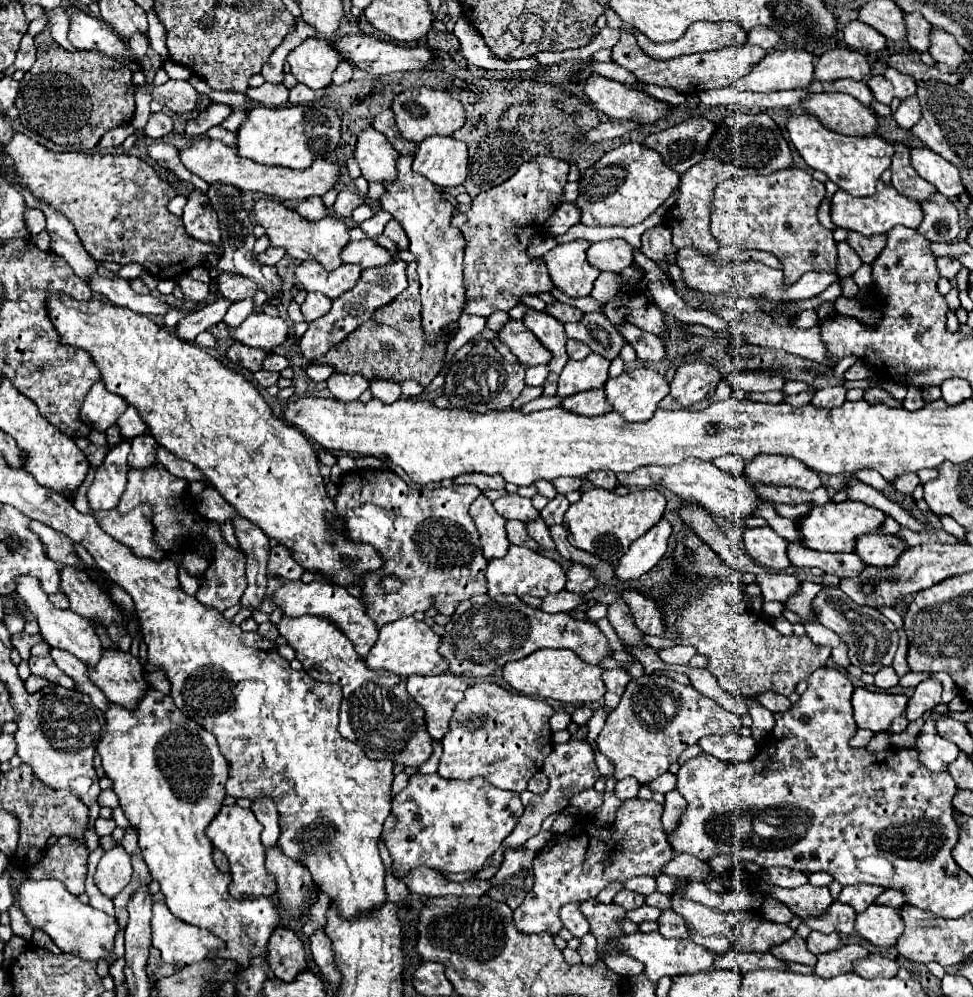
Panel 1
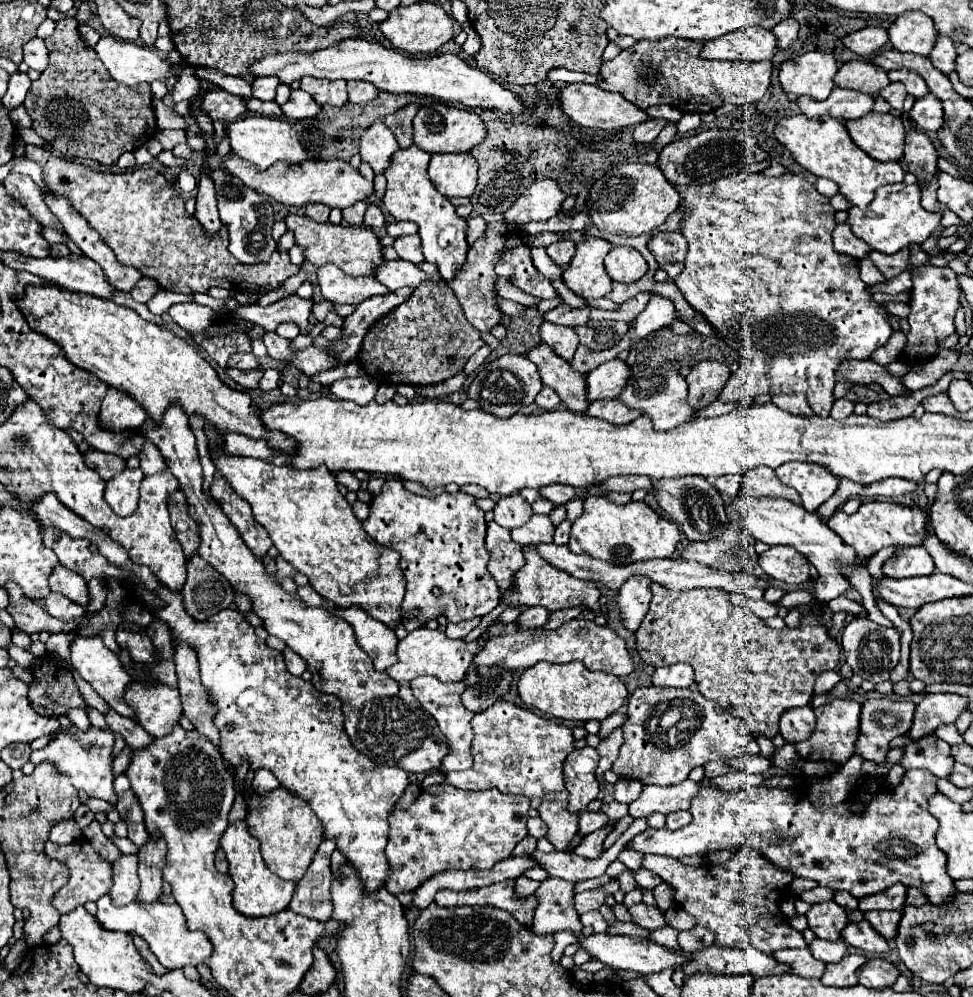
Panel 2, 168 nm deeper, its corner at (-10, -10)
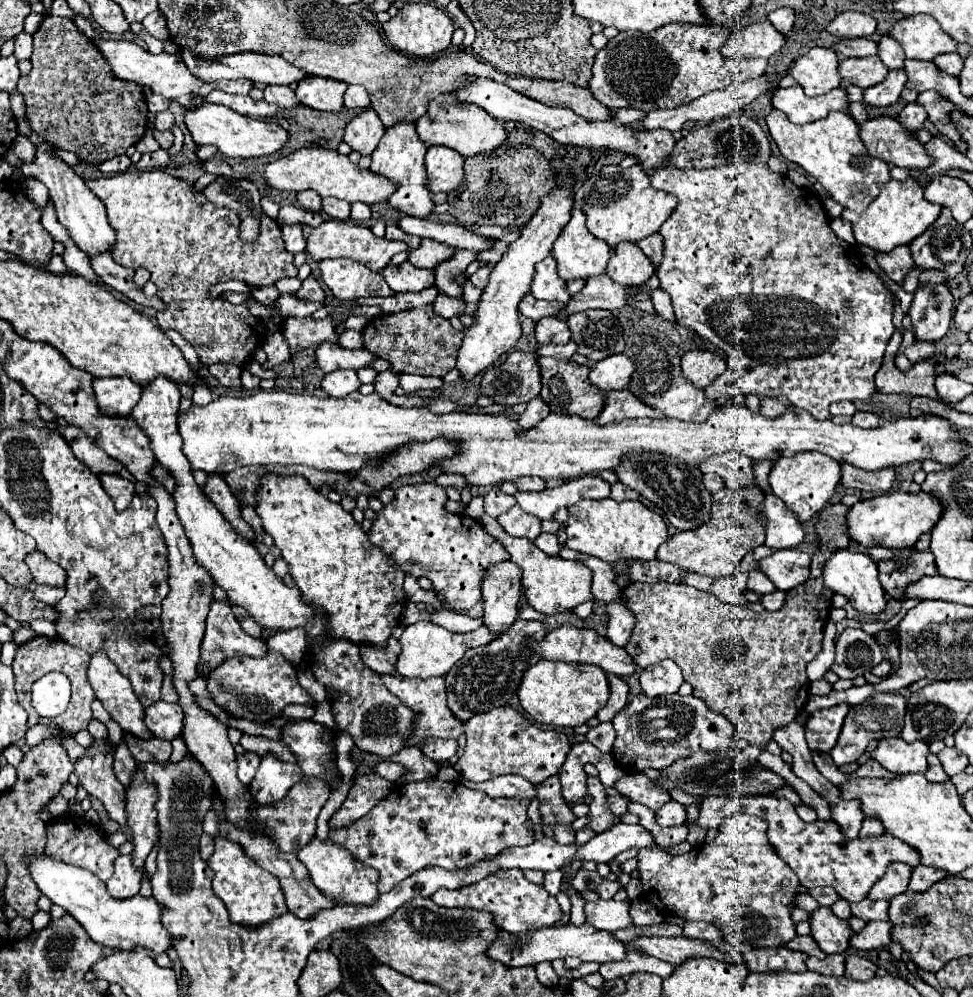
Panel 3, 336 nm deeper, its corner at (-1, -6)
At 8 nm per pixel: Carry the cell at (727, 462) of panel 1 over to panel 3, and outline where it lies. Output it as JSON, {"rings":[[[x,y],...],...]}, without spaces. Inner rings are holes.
{"rings":[[[704,474],[704,476],[702,476],[702,482],[704,482],[704,488],[706,488],[710,494],[718,492],[720,488],[724,488],[722,478],[718,478],[716,474]]]}

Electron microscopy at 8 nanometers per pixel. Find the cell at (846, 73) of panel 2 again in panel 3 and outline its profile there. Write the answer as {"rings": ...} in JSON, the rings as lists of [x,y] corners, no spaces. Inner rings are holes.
{"rings":[[[868,56],[868,58],[846,58],[840,62],[840,74],[844,84],[854,84],[860,88],[870,88],[880,84],[886,74],[888,68],[884,66],[884,62],[878,56]]]}

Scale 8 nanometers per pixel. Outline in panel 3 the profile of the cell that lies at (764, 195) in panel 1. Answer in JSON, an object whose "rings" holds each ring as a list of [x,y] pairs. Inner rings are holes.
{"rings":[[[726,164],[726,166],[716,166],[716,168],[704,168],[704,170],[680,170],[674,166],[664,166],[662,170],[656,170],[650,174],[650,184],[656,190],[670,192],[678,198],[678,206],[674,214],[662,224],[660,234],[664,238],[664,258],[656,270],[656,276],[660,280],[660,290],[670,294],[676,322],[680,326],[686,326],[706,338],[708,342],[716,344],[720,350],[726,354],[728,368],[722,376],[714,380],[706,388],[706,396],[710,400],[718,400],[722,396],[738,396],[738,394],[754,394],[758,398],[778,398],[784,396],[790,400],[790,406],[796,410],[806,410],[812,414],[816,420],[828,420],[830,418],[830,404],[840,402],[840,400],[868,400],[876,392],[874,376],[882,366],[886,346],[894,334],[894,324],[892,324],[892,314],[896,300],[888,292],[888,288],[882,284],[882,280],[862,262],[856,246],[840,240],[832,228],[830,228],[830,218],[826,216],[820,198],[814,192],[802,190],[796,184],[790,182],[788,176],[776,174],[768,168],[768,164]]]}

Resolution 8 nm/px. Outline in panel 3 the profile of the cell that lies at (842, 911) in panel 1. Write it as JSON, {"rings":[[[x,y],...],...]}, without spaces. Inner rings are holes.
{"rings":[[[868,922],[862,932],[850,938],[850,946],[860,950],[874,950],[880,946],[888,946],[892,942],[890,930],[892,930],[890,922]]]}

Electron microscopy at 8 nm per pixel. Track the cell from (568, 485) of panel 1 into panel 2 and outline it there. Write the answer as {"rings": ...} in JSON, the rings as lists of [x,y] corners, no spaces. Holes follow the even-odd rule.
{"rings":[[[543,486],[543,490],[539,490],[539,494],[547,500],[551,500],[553,504],[567,504],[571,498],[577,496],[577,490],[571,486]]]}

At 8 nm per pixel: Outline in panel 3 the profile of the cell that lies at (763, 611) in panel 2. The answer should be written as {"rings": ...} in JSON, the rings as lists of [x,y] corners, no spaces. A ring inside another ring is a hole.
{"rings":[[[724,576],[724,578],[714,578],[710,584],[710,592],[730,604],[744,604],[746,606],[746,598],[734,588],[732,584],[732,576]]]}

